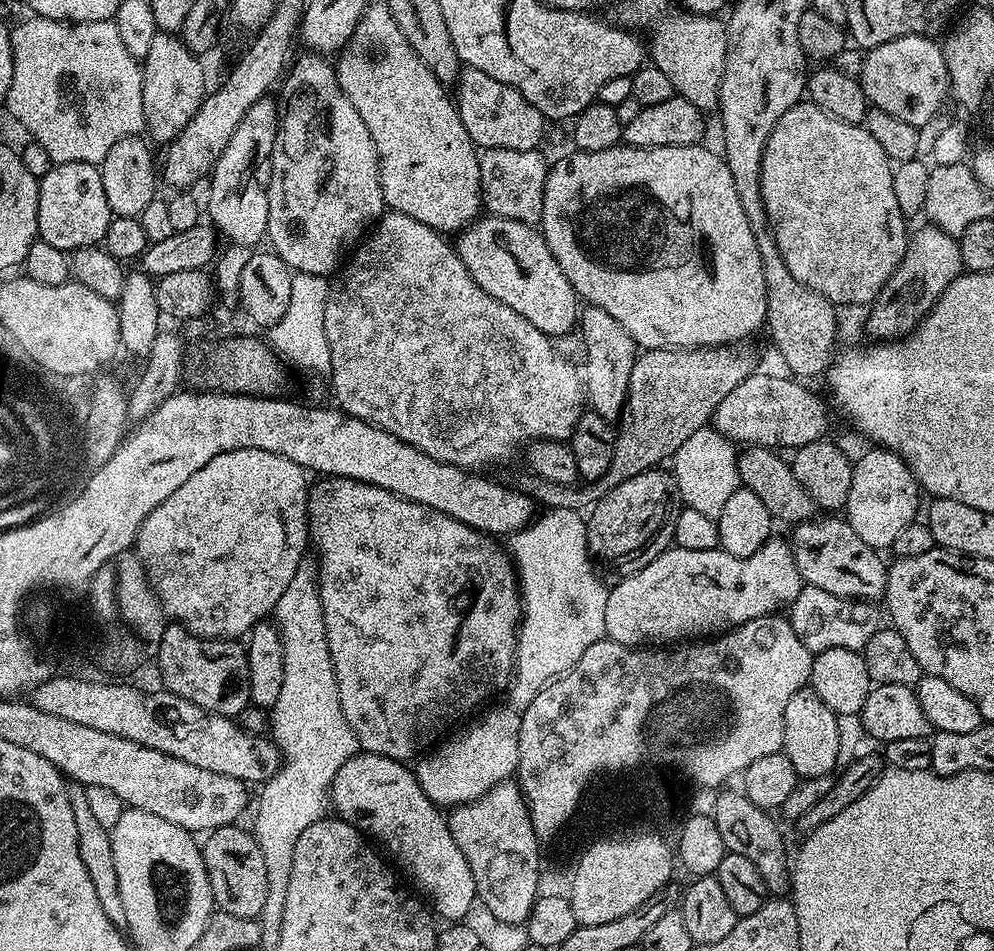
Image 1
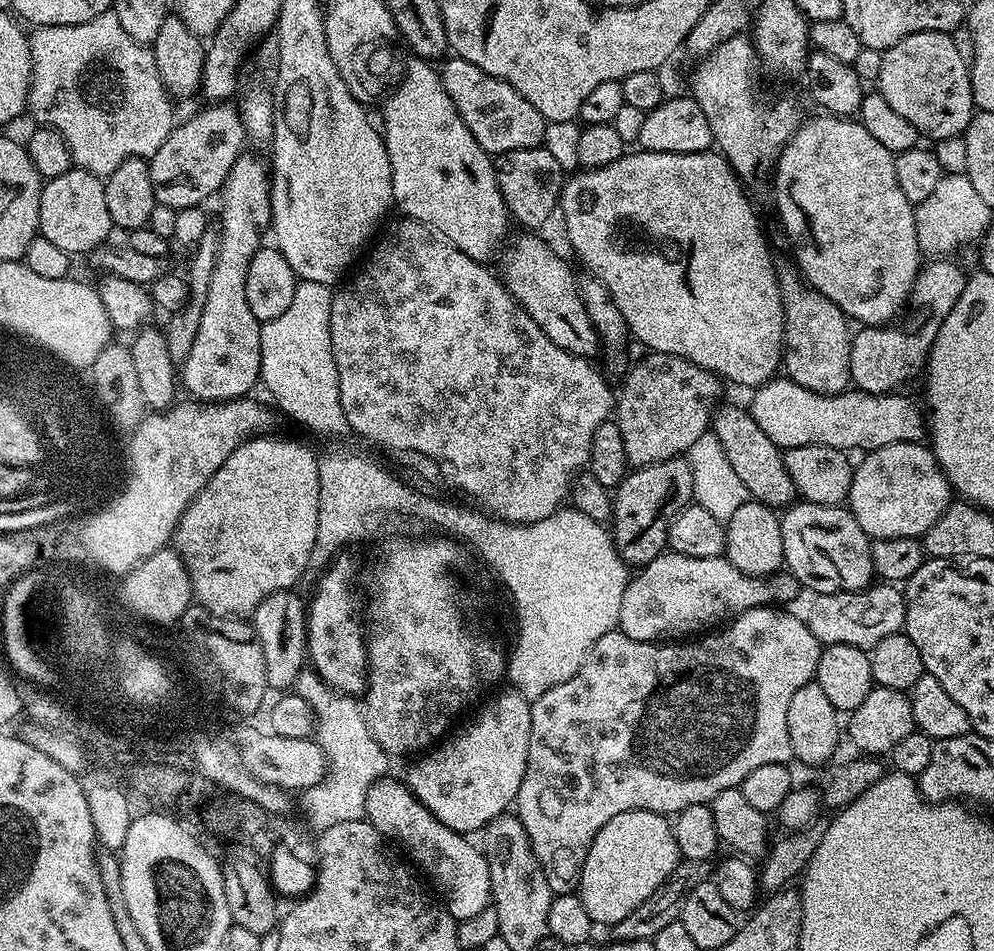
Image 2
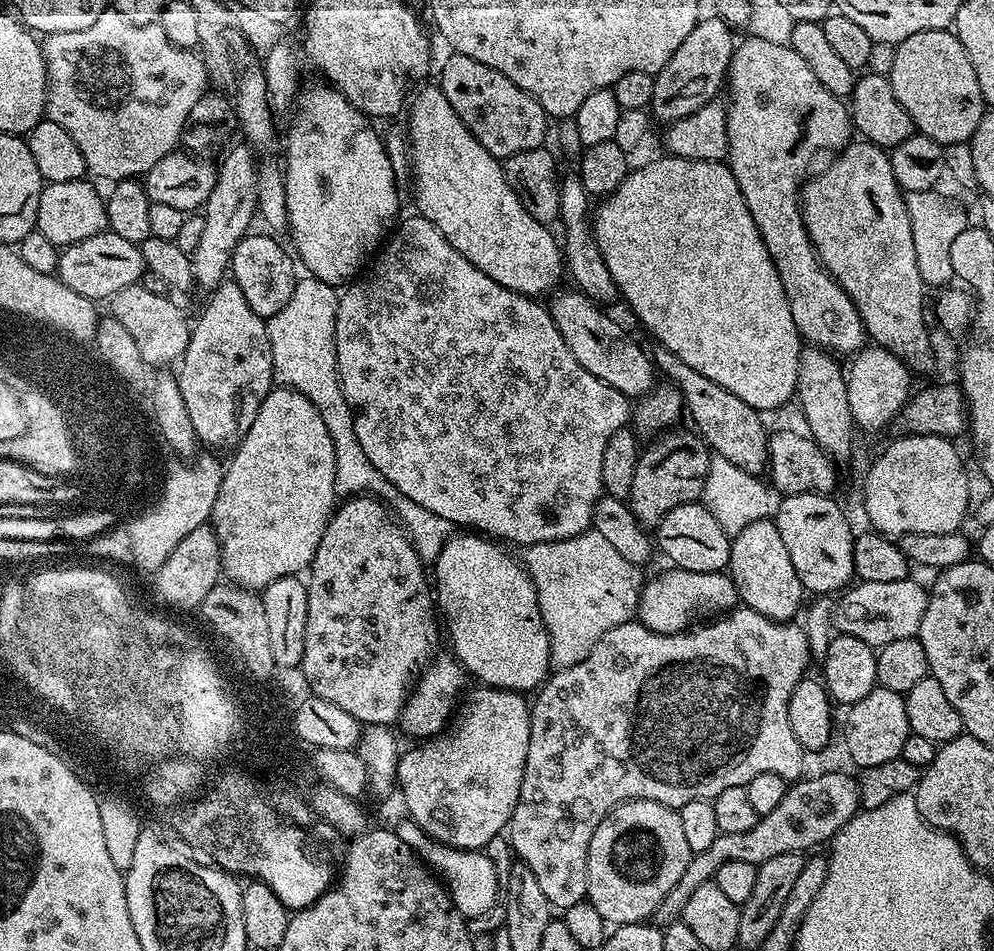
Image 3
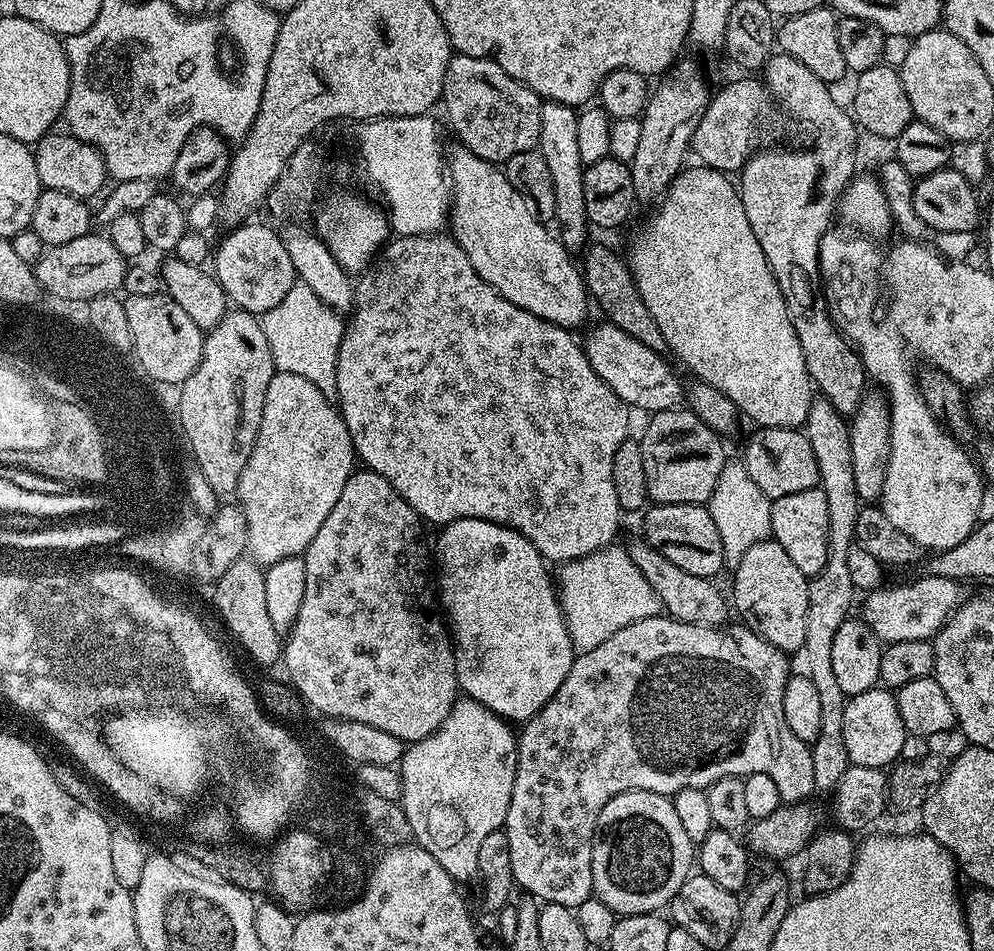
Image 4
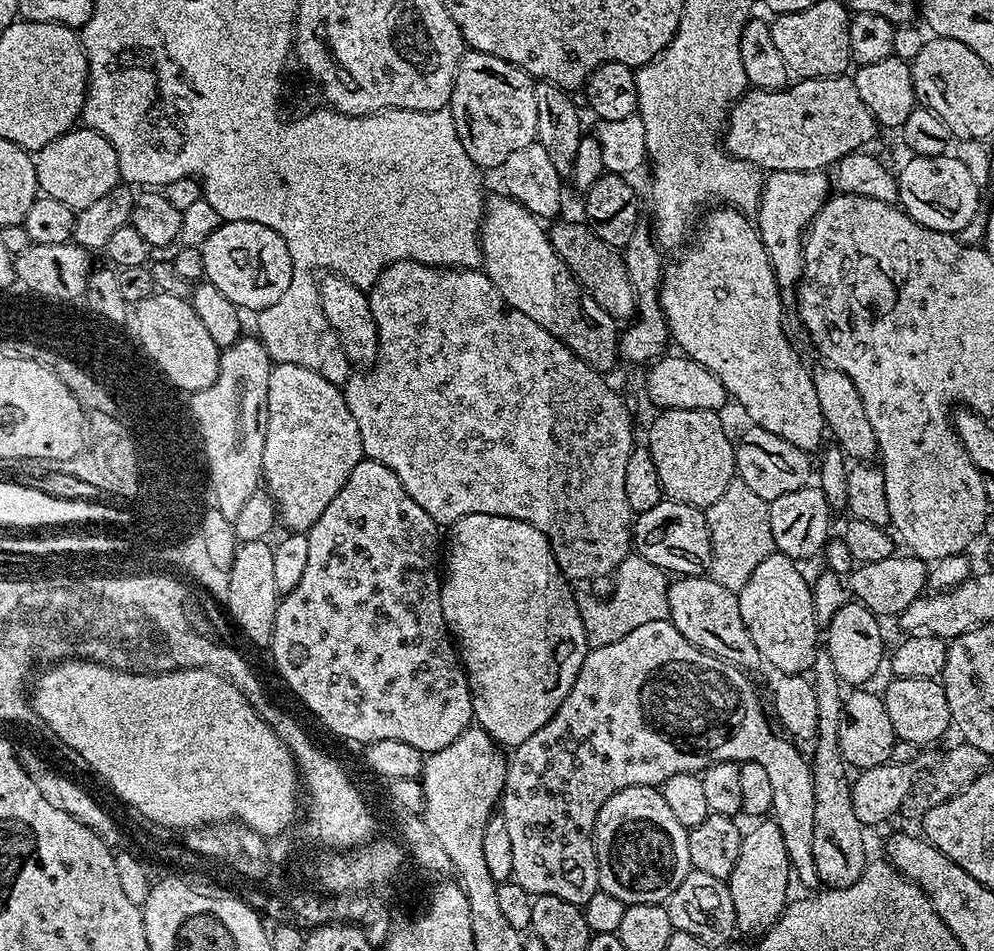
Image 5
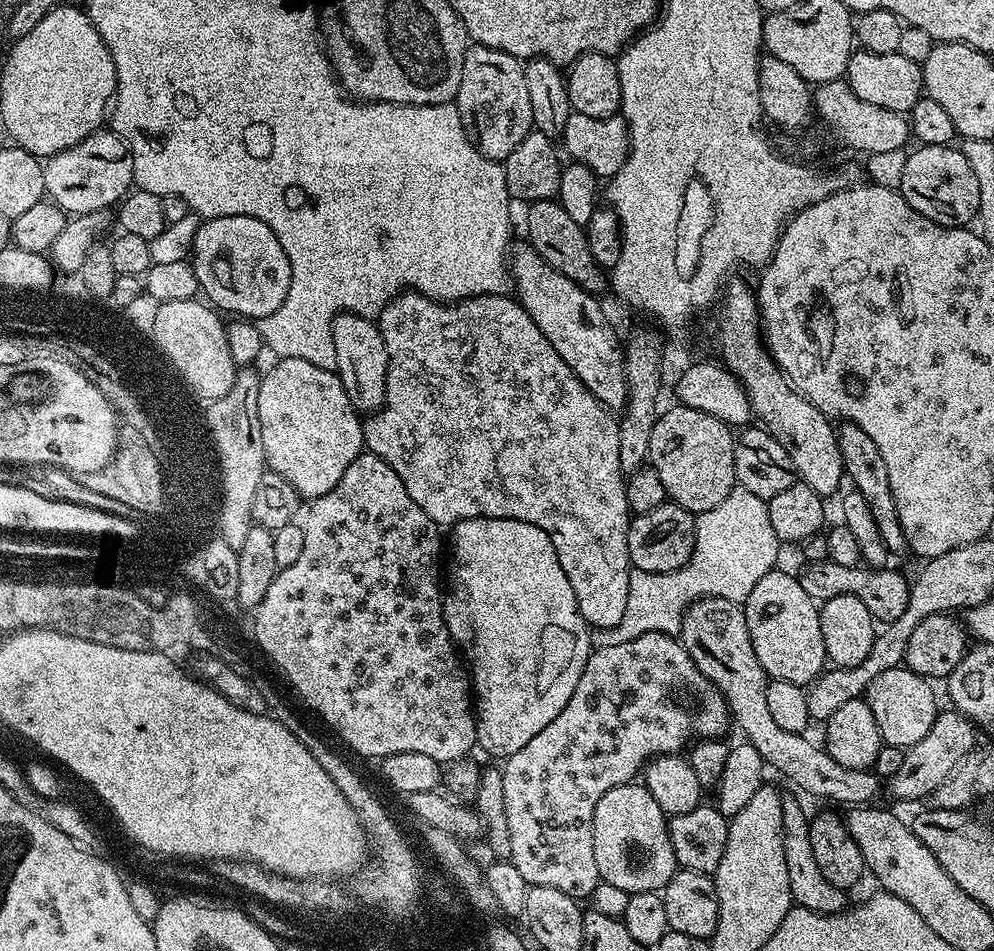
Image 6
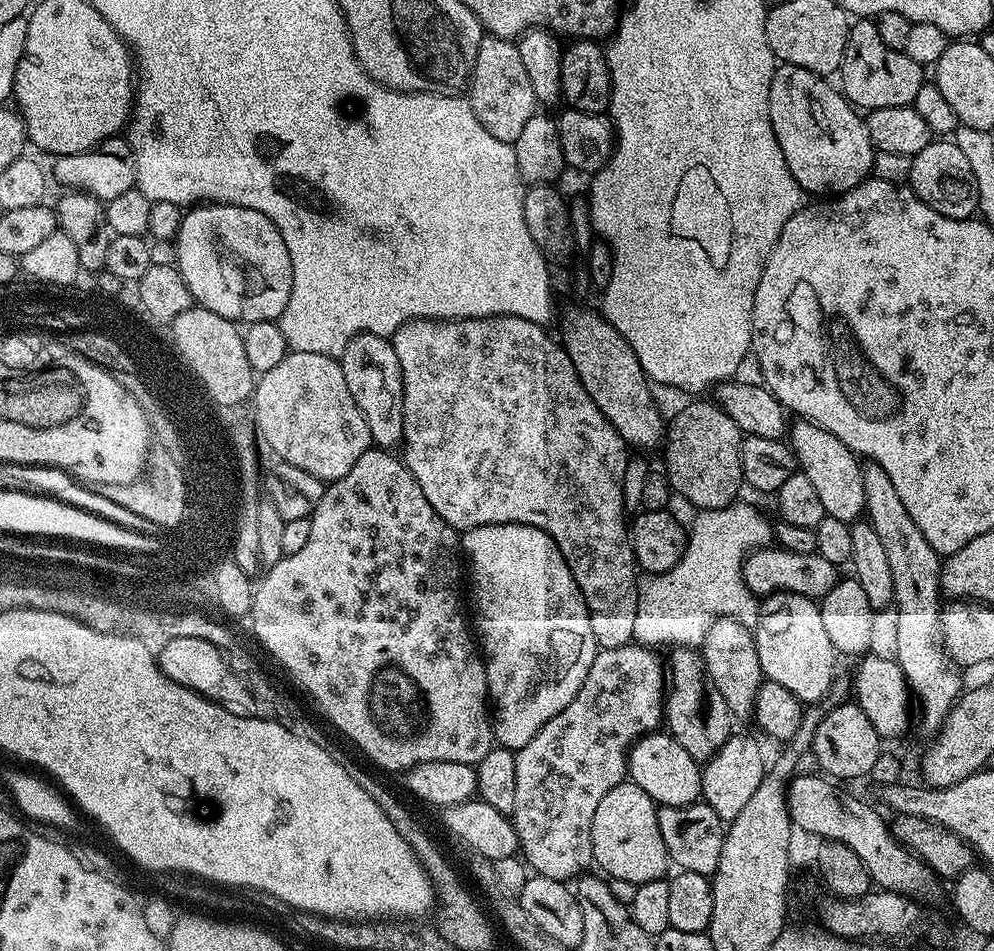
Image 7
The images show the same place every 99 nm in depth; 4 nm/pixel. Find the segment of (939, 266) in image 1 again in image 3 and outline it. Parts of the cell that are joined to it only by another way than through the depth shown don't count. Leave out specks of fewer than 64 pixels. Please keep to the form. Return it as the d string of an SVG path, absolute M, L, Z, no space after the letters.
M865 346L851 357L846 368L848 389L846 398L850 398L850 410L855 427L862 433L880 432L888 423L895 421L908 402L913 391L913 373L904 361L898 359L890 350L879 346Z

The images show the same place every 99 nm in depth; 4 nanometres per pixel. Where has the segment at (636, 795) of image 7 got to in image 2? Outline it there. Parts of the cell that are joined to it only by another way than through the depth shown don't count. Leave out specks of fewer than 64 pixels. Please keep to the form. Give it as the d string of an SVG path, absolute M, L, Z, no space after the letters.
M646 810L614 814L614 818L598 830L580 875L578 895L593 925L611 926L622 922L626 914L638 910L638 906L674 874L681 859L667 815Z

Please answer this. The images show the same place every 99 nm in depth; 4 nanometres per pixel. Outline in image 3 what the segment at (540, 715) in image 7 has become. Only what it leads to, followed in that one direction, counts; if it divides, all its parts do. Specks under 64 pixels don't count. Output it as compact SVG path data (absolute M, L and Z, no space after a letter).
M472 530L457 531L442 546L434 561L434 600L442 613L443 623L444 620L448 623L446 636L452 639L451 651L467 675L490 688L505 688L511 692L528 694L528 691L531 693L539 689L549 675L552 655L534 582L529 578L523 563L517 557L515 560L507 550L503 543L483 534Z

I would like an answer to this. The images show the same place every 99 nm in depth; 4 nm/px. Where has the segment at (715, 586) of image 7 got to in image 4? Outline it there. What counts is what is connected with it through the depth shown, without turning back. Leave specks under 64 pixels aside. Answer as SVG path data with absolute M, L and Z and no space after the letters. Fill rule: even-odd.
M742 462L725 463L718 486L714 486L714 494L708 499L706 507L708 513L716 517L718 534L722 534L724 558L729 565L735 566L750 546L771 537L772 501L762 494L762 490L758 490L758 485L754 483L754 478L750 478ZM616 547L599 548L594 554L586 554L577 560L569 560L561 567L564 569L561 570L560 576L558 572L560 608L564 612L564 621L568 624L572 646L577 653L589 652L594 650L594 646L602 646L602 642L606 642L610 634L618 634L618 630L634 622L642 622L651 616L661 615L662 607L658 594L650 588L645 575L631 561L627 547Z

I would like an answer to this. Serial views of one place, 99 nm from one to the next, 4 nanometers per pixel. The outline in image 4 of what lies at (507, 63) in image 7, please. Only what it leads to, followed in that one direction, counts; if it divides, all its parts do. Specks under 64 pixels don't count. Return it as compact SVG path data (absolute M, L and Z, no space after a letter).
M453 55L446 66L442 109L459 143L483 160L500 166L514 154L533 151L540 143L541 97L522 82L510 78L492 60Z

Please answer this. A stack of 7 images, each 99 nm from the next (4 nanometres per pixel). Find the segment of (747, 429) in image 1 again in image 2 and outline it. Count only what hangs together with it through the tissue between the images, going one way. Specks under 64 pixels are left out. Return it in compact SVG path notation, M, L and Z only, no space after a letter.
M773 378L751 393L750 411L766 438L782 450L817 444L834 446L849 454L857 448L860 454L867 454L882 446L914 444L925 439L926 412L921 401L900 395L875 396L845 390L836 396L827 396L787 378Z

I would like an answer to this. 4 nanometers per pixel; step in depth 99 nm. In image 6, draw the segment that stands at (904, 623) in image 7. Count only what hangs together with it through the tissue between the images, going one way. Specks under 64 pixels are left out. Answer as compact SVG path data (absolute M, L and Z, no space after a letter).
M844 422L844 425L836 428L836 441L844 459L847 479L850 484L852 480L851 487L860 492L869 503L870 510L874 513L874 520L878 522L878 530L882 533L882 542L886 542L889 553L896 554L896 552L905 551L906 539L898 518L898 510L894 506L894 490L890 490L890 474L886 470L886 462L878 446L874 446L874 438L870 438L870 434L862 430L862 426Z

